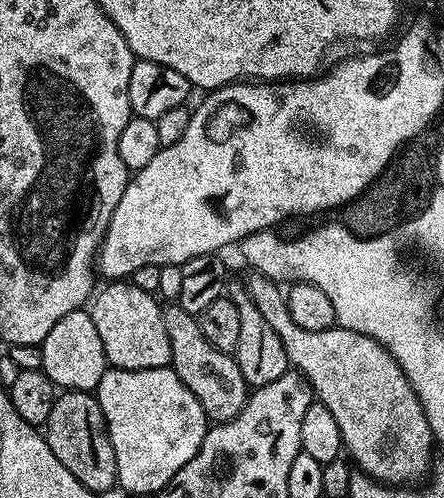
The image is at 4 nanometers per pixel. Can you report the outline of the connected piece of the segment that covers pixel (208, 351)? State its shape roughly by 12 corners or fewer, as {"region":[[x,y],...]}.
{"region":[[177,303],[162,313],[170,367],[211,422],[250,394],[238,362]]}

